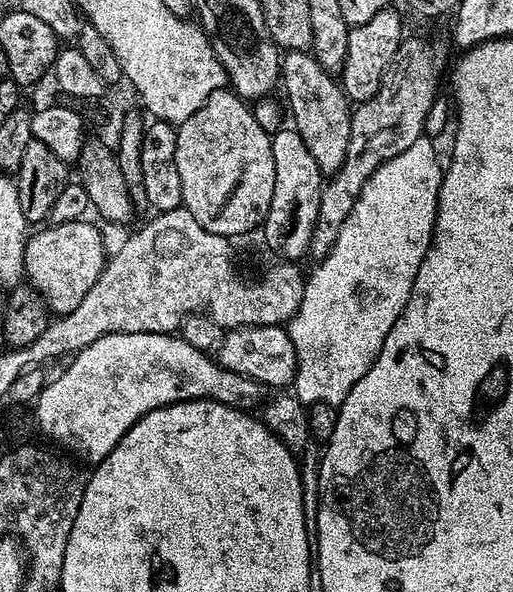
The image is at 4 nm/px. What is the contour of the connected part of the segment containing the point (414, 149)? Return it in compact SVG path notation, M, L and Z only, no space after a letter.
M422 137L414 141L414 145L402 149L398 157L390 157L390 161L386 161L381 167L376 167L374 173L366 181L366 185L362 185L362 193L354 201L354 209L350 209L350 217L346 217L346 221L342 221L338 229L338 241L334 241L334 249L330 249L328 256L315 264L316 268L313 269L312 276L310 274L307 276L301 307L286 324L287 333L296 354L294 394L301 403L305 405L325 403L339 408L340 404L346 401L346 393L350 393L350 389L354 389L354 385L358 385L358 381L362 381L362 377L366 377L366 373L374 365L390 329L394 329L398 317L402 317L406 309L406 301L410 301L410 293L414 289L414 277L418 277L418 265L422 265L428 247L432 243L432 230L436 224L436 210L438 209L438 193L443 180L442 159L440 163L439 157L436 156L435 145L428 140L428 137Z

